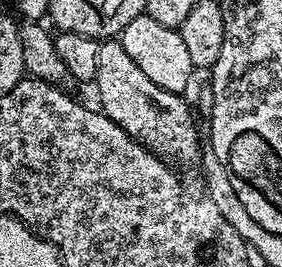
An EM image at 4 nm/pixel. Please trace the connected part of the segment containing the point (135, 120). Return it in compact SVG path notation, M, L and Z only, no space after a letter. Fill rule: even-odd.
M108 38L97 50L97 74L93 81L95 92L99 95L98 107L121 130L125 130L138 144L143 144L162 160L172 165L191 164L200 159L199 128L195 125L195 116L178 92L170 92L157 82L152 82L137 62L125 54L122 39Z

